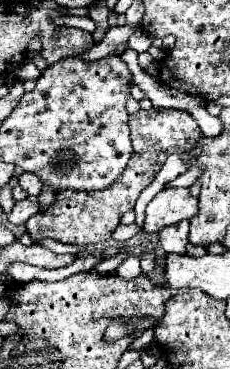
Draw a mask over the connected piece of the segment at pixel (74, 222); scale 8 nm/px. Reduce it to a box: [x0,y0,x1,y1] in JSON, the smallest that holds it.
[25,108,201,246]

